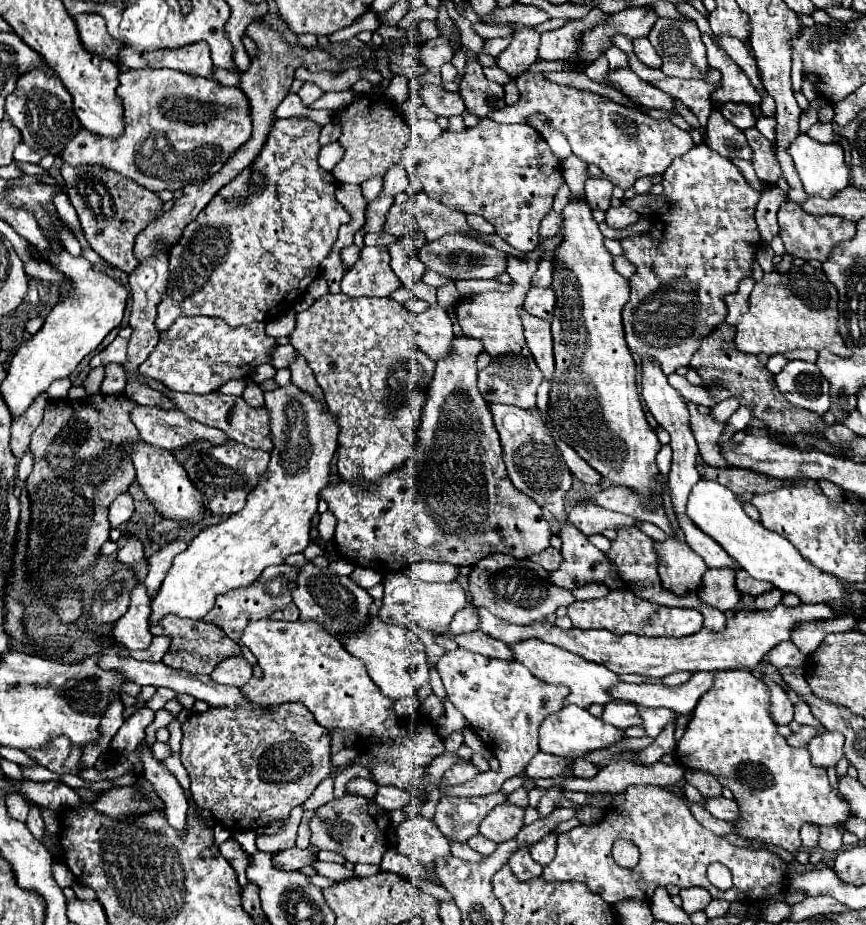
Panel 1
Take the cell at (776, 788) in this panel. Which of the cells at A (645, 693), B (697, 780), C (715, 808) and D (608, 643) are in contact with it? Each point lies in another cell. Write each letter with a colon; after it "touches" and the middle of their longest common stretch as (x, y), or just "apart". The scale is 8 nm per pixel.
A: touches (705, 693)
B: touches (707, 772)
C: touches (739, 809)
D: touches (735, 668)

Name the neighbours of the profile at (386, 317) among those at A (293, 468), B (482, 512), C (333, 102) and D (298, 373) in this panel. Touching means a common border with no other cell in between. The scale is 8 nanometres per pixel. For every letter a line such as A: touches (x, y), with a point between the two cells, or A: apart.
A: touches (337, 424)
B: touches (419, 419)
C: apart
D: touches (315, 379)

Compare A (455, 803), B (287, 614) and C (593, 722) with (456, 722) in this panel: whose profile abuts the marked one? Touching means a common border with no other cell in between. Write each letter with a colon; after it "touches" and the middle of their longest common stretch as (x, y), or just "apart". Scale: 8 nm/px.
A: apart
B: apart
C: apart

